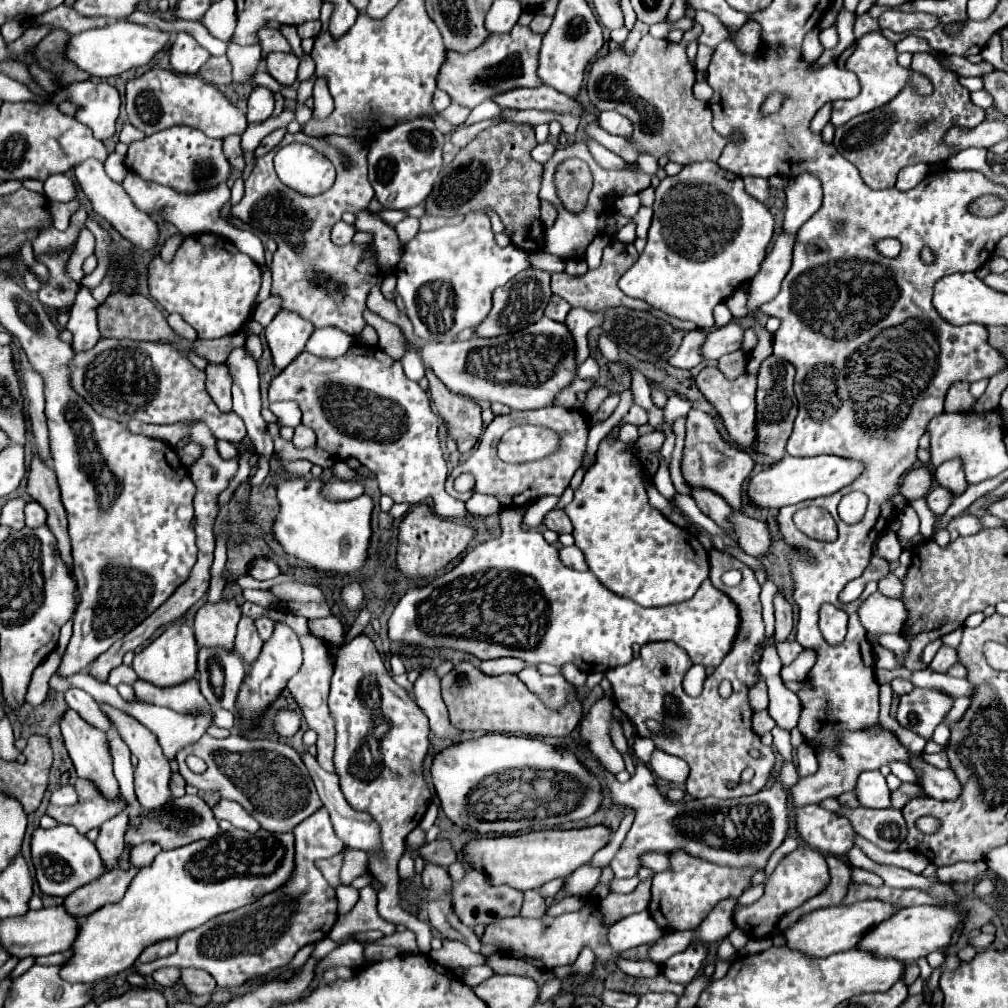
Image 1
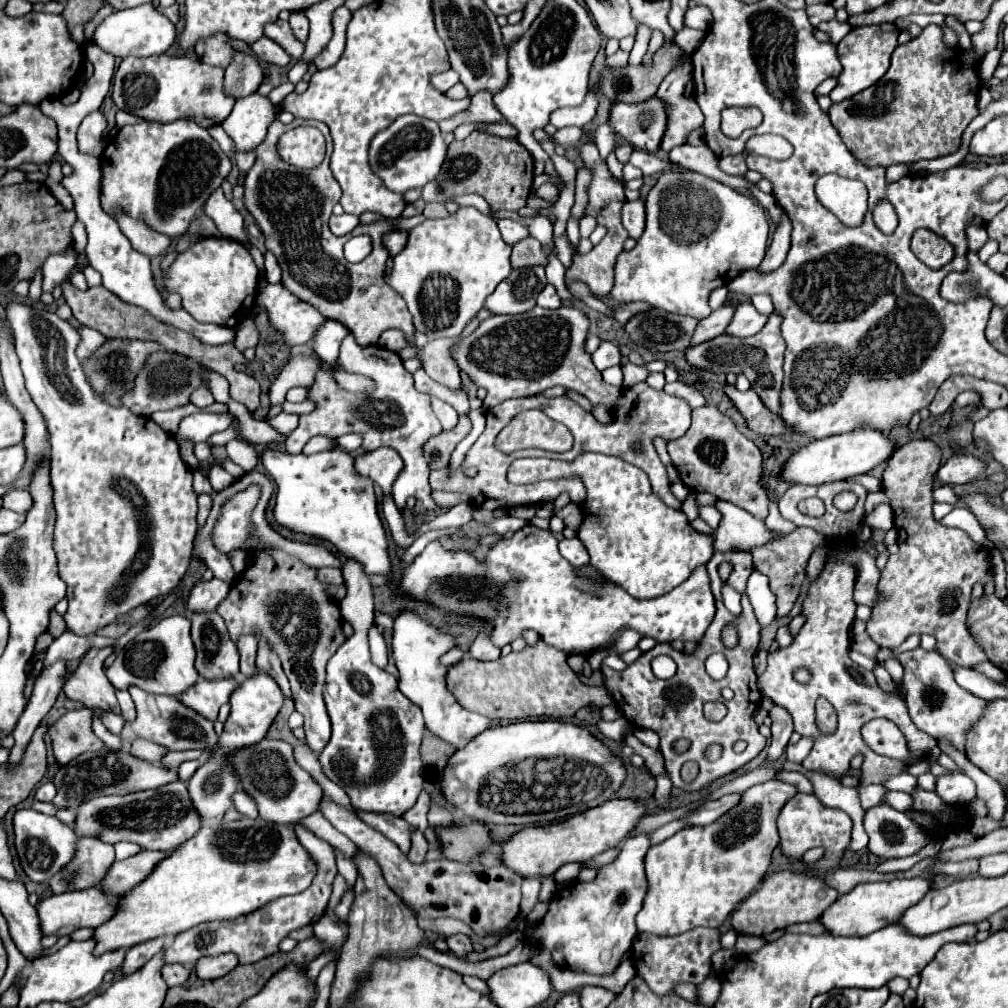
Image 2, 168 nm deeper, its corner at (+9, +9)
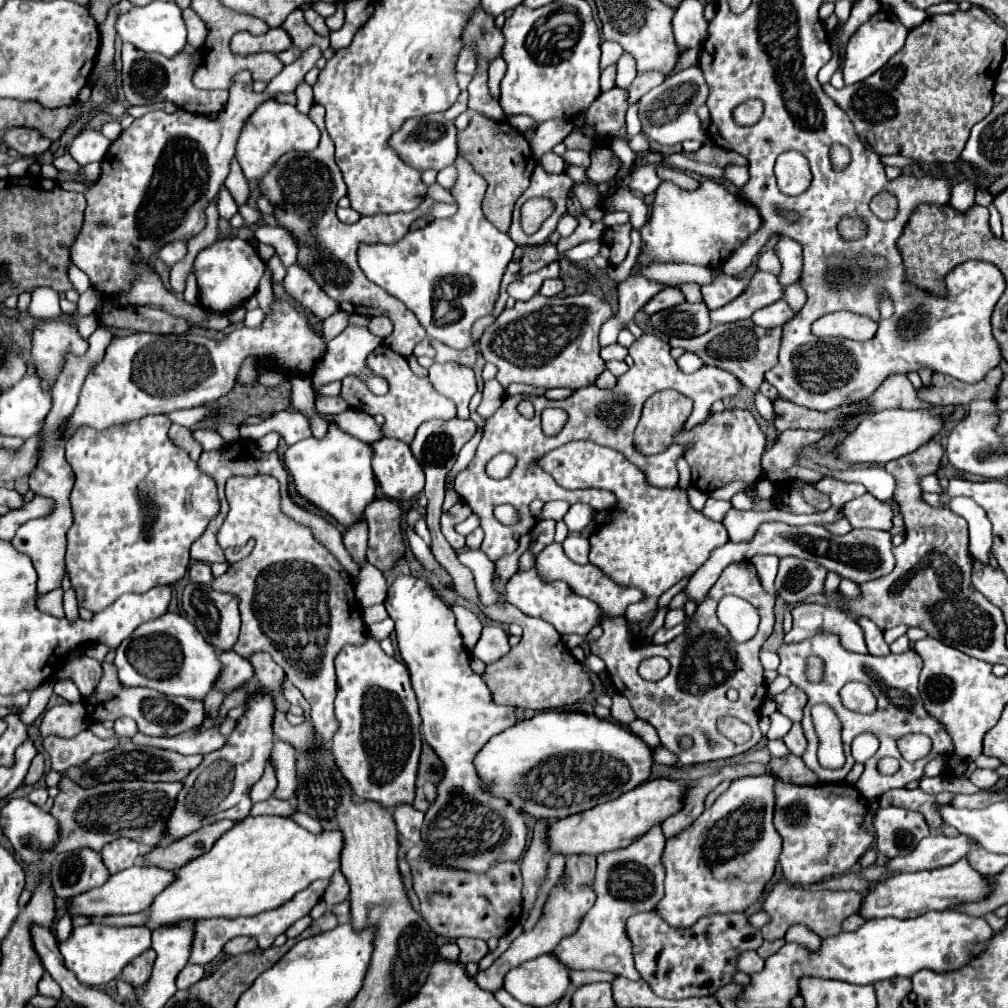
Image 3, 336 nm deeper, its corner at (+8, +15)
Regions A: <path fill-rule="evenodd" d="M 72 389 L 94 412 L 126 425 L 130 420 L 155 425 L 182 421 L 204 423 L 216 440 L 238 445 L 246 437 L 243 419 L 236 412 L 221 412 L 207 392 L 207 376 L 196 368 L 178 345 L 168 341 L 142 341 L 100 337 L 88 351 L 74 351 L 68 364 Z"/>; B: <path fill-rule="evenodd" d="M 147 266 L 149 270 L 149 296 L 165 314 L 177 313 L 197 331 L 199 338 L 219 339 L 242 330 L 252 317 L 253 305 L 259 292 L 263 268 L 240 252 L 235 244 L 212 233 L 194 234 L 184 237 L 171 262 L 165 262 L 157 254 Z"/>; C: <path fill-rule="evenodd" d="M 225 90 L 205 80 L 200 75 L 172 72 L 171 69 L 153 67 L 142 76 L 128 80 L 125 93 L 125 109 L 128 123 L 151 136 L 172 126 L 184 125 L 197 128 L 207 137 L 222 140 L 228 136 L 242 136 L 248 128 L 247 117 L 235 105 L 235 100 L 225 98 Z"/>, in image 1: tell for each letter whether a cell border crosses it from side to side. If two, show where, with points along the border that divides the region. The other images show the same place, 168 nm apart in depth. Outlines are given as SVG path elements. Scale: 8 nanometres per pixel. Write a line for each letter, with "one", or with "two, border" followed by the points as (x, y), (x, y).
A: one
B: one
C: one

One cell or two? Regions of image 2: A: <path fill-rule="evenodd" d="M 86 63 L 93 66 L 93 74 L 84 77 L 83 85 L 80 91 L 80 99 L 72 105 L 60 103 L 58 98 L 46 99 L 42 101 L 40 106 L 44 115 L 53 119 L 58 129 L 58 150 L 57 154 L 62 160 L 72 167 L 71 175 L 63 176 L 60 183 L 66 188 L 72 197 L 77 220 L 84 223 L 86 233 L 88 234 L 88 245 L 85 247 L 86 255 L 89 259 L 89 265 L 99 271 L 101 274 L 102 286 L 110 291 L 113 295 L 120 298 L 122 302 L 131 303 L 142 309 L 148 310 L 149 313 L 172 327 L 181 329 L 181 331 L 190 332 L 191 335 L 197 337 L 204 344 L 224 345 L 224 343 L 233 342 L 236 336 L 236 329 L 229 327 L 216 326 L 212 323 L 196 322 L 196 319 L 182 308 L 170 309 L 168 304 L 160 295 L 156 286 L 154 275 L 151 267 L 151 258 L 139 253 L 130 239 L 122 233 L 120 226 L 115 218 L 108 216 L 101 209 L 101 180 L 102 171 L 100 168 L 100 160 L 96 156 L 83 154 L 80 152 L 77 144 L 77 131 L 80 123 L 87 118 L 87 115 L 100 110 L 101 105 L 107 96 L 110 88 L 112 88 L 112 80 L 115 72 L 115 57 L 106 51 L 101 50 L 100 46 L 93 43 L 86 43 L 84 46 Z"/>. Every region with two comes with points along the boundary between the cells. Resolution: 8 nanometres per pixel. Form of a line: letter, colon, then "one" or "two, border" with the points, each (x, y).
A: one

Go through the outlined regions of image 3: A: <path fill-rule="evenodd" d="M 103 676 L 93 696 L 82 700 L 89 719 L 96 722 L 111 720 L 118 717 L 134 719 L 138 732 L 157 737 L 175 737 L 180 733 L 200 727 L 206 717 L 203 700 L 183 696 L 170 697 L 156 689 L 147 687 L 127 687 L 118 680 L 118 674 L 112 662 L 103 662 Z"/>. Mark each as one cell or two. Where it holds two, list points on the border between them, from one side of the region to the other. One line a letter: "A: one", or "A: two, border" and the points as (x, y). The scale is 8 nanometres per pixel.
A: one

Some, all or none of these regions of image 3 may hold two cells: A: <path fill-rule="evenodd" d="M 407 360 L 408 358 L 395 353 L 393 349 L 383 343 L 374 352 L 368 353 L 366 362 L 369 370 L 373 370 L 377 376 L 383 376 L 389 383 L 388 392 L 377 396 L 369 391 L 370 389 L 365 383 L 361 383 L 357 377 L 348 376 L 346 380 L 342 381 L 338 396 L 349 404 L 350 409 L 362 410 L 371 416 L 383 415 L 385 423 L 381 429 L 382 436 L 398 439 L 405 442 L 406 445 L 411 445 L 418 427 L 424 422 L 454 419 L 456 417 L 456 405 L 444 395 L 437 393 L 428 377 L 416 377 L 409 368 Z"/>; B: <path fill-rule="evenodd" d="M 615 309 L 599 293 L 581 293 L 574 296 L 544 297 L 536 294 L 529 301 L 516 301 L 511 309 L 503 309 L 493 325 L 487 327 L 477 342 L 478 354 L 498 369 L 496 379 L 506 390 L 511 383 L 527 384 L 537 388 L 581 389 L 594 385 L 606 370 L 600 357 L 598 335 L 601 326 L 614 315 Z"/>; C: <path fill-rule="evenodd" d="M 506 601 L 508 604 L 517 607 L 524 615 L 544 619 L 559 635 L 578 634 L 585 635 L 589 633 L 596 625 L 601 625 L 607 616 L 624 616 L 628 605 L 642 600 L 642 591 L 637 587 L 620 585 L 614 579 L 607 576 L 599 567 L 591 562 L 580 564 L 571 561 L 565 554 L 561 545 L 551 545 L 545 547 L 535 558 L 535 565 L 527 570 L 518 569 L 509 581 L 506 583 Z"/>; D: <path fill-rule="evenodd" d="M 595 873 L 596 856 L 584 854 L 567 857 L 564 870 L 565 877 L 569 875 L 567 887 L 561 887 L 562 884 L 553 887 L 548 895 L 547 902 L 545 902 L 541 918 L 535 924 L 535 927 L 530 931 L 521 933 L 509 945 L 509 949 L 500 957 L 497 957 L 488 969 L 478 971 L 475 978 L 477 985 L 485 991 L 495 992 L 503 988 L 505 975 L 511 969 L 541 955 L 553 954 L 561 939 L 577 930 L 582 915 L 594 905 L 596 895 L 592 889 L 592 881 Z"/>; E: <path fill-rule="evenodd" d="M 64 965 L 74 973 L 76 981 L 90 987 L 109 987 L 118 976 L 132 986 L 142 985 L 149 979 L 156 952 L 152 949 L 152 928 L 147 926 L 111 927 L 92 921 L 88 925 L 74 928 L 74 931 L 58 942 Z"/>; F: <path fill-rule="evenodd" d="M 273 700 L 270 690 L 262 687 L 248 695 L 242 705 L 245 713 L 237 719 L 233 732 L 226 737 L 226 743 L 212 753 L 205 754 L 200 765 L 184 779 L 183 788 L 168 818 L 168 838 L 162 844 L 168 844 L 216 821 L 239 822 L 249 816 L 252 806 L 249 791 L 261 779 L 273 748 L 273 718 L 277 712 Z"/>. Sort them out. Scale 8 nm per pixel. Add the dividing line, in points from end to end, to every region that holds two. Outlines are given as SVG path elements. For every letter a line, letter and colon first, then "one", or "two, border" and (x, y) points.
A: one
B: one
C: two, border (536, 565), (539, 574), (545, 580), (562, 580), (574, 592), (594, 600), (607, 615)
D: one
E: two, border (151, 948), (147, 948), (135, 956), (121, 970), (120, 975)
F: one

